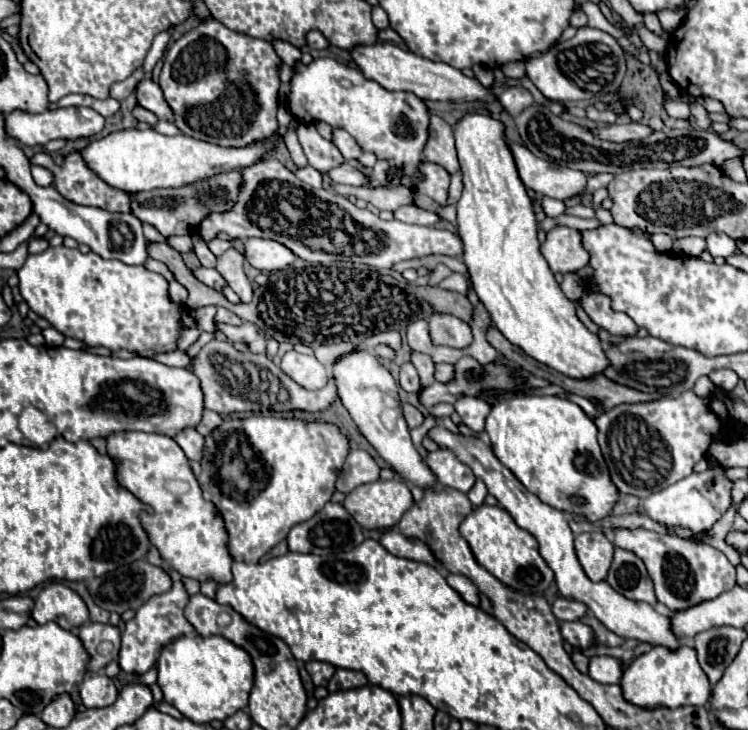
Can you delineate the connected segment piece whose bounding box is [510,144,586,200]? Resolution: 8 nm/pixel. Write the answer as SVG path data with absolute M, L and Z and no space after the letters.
M510 144L520 180L526 188L542 196L550 196L556 200L568 200L580 196L586 190L586 174L580 170L572 170L566 166L552 164L548 160L540 160L528 148L520 144Z

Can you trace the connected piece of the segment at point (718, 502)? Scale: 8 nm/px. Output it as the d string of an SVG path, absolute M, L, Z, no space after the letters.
M704 470L700 474L690 474L688 478L654 492L642 502L642 508L646 516L656 520L658 524L664 526L680 526L688 528L692 532L702 532L708 530L728 508L730 508L730 486L732 480L722 476L718 470Z

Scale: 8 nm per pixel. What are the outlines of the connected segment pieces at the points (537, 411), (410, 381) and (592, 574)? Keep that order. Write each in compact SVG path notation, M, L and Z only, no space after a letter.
M512 396L498 400L488 418L486 418L486 432L492 442L492 448L500 462L512 470L512 474L542 502L550 504L552 508L582 516L588 522L602 520L610 516L614 504L620 498L618 488L612 484L610 470L606 468L602 450L598 446L596 424L588 418L588 414L574 402L558 396Z
M404 362L400 366L400 386L406 392L418 392L420 380L418 380L418 372L416 372L416 368L414 368L412 362Z
M584 532L574 538L576 556L592 582L600 582L606 578L608 568L612 564L614 546L612 542L600 532Z

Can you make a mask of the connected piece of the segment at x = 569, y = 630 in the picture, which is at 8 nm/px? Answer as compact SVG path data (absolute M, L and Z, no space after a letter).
M580 620L560 622L560 634L574 648L588 648L588 646L592 646L592 640L594 640L592 630L586 624L582 624Z

